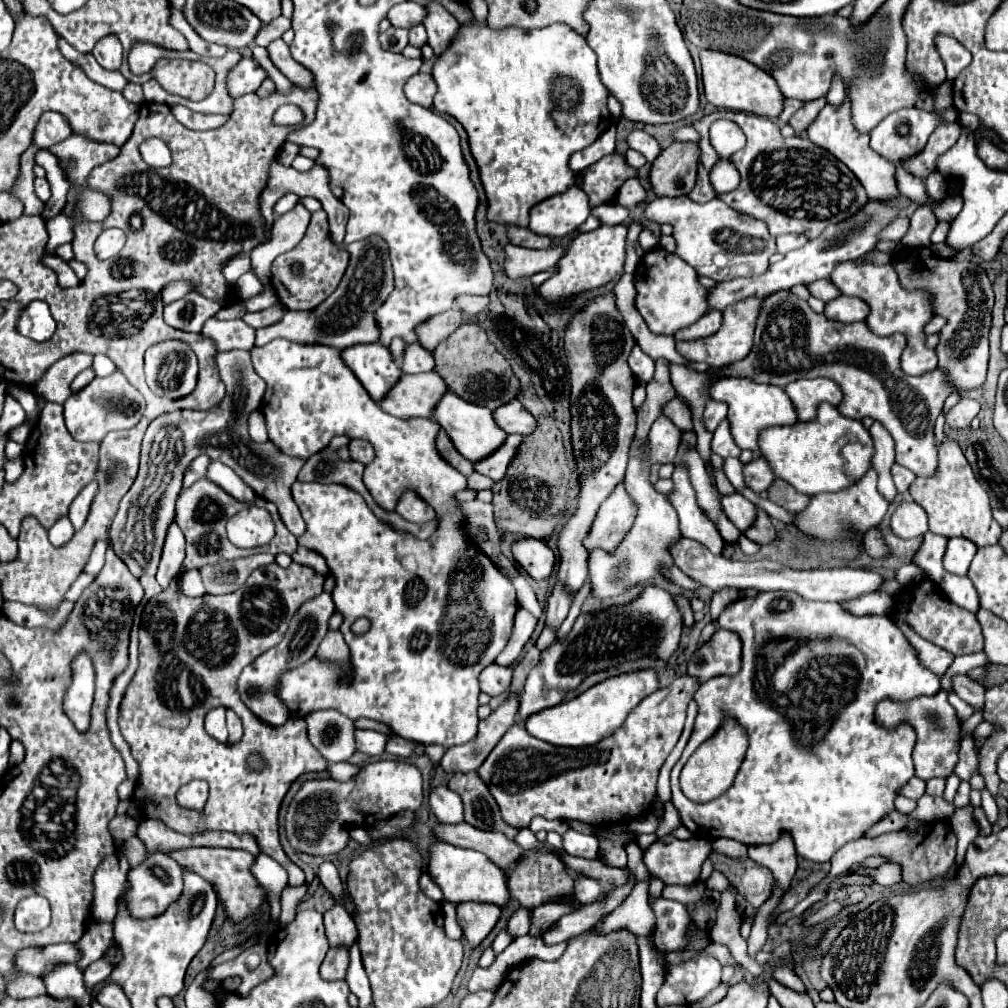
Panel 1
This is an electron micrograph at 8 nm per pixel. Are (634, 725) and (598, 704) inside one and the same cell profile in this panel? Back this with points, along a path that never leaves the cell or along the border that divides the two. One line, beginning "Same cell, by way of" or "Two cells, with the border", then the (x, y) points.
Two cells, with the border (564, 747), (582, 748), (594, 746), (603, 738), (612, 736), (625, 723), (631, 710), (647, 696), (660, 690), (661, 686)

